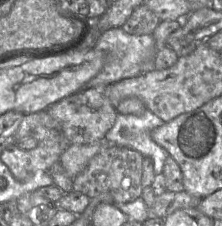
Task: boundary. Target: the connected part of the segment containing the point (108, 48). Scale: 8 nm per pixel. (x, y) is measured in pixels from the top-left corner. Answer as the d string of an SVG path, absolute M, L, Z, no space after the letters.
M111 28L99 37L94 49L105 55L105 63L99 74L85 87L106 88L123 79L134 78L155 69L157 49L152 35L131 35L122 28Z

